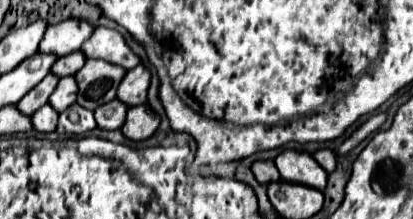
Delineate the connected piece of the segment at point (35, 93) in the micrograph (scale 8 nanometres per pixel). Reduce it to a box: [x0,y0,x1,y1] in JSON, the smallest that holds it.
[17,73,59,115]

